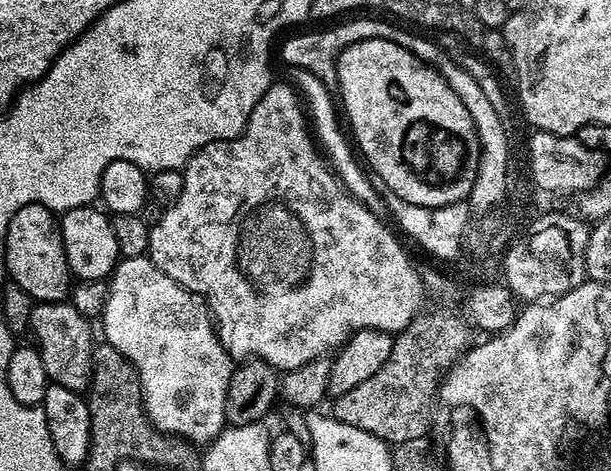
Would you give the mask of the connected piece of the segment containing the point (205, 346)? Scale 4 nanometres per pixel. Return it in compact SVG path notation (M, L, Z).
M146 255L122 259L108 282L110 292L100 317L100 324L106 330L104 339L117 351L124 353L124 357L136 369L147 417L157 431L187 439L195 445L208 445L227 426L224 397L228 393L232 360L218 339L205 302L194 292L182 288L167 273L162 273Z

